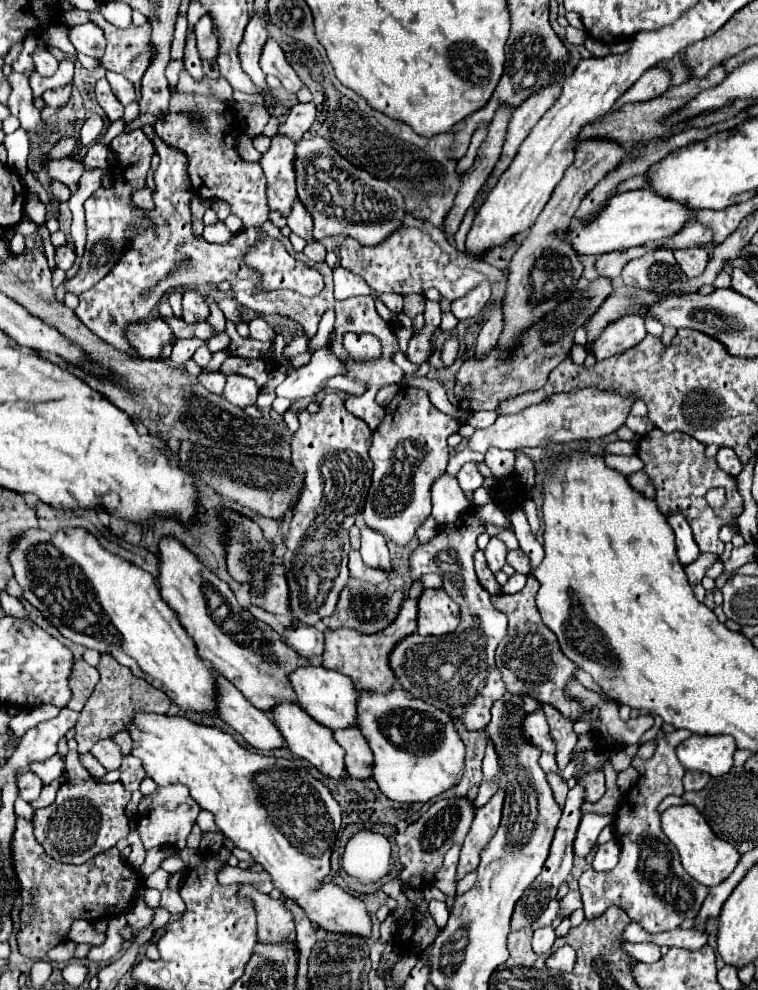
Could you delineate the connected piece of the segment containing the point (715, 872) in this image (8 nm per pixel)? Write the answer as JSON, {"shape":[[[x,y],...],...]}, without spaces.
{"shape":[[[694,805],[666,809],[662,813],[662,831],[676,845],[686,873],[706,887],[720,885],[736,869],[736,865],[740,861],[740,853],[734,851],[734,847],[730,843],[716,837],[714,831],[710,831],[708,823],[704,821],[704,817],[700,815],[700,811]]]}

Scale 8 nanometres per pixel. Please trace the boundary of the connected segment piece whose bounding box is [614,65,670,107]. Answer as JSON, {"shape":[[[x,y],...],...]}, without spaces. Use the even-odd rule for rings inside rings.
{"shape":[[[652,67],[648,69],[628,91],[618,99],[614,107],[622,107],[626,103],[642,103],[648,99],[654,99],[656,95],[662,95],[670,87],[670,73],[664,71],[662,67]]]}

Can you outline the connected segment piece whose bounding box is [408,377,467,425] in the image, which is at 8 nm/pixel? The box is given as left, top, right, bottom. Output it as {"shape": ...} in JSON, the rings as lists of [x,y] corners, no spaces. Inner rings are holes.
{"shape":[[[412,377],[412,379],[408,381],[408,385],[424,389],[424,391],[428,393],[428,397],[430,397],[430,403],[432,403],[434,407],[438,407],[442,413],[448,413],[448,415],[458,418],[461,425],[467,424],[467,415],[459,415],[458,409],[456,409],[454,405],[450,405],[450,401],[448,401],[448,397],[446,397],[446,391],[444,391],[444,387],[442,387],[438,381],[434,381],[434,379],[428,379],[428,377],[418,377],[418,379],[414,379],[414,377]]]}

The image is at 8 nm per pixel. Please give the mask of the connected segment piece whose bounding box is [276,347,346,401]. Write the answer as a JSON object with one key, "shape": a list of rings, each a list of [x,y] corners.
{"shape":[[[322,347],[312,353],[312,359],[308,365],[300,367],[298,371],[292,371],[282,385],[278,385],[276,395],[288,397],[292,401],[296,399],[310,399],[316,393],[320,393],[330,377],[344,375],[344,361],[340,361],[328,347]]]}

